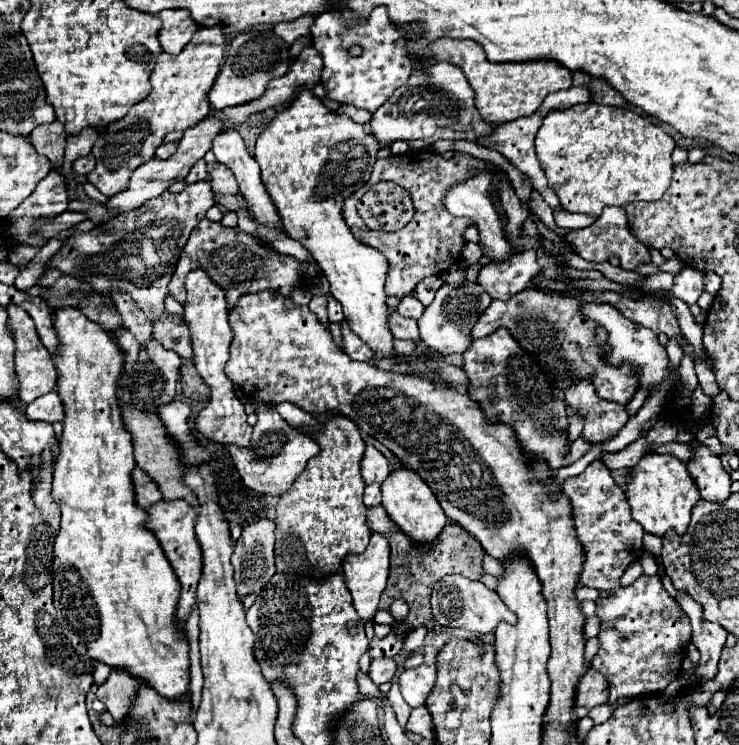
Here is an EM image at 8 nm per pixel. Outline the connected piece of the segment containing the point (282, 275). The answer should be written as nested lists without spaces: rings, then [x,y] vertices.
[[[203,218],[191,232],[187,246],[177,262],[173,278],[169,282],[169,294],[185,304],[183,280],[193,268],[205,270],[205,274],[225,290],[227,308],[233,308],[243,294],[253,294],[261,290],[277,290],[281,296],[291,296],[293,288],[307,284],[307,262],[299,262],[293,256],[283,256],[277,250],[263,246],[255,236],[241,232],[239,228],[225,228],[219,222]]]

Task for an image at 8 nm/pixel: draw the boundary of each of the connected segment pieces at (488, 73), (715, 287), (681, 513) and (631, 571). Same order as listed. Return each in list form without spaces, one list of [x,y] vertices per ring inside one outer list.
[[[439,38],[437,42],[425,40],[409,40],[407,52],[423,58],[435,58],[437,62],[451,62],[463,70],[471,88],[475,90],[475,104],[481,116],[489,124],[503,124],[521,116],[533,114],[547,94],[569,88],[571,72],[555,60],[527,60],[527,62],[489,62],[485,52],[477,42],[455,40],[455,38]]]
[[[705,272],[705,292],[717,294],[721,288],[721,278],[715,272]]]
[[[645,454],[637,466],[631,468],[629,474],[629,490],[627,490],[627,502],[631,506],[633,520],[637,520],[645,532],[663,536],[669,530],[675,530],[677,534],[685,534],[691,510],[699,502],[699,490],[693,478],[689,478],[687,466],[669,454]]]
[[[639,562],[631,564],[620,579],[621,585],[628,586],[632,584],[642,574],[643,569]]]

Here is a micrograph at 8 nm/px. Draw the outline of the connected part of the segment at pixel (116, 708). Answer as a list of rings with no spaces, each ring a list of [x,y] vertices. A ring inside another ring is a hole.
[[[111,670],[109,678],[97,688],[97,698],[107,706],[115,722],[121,722],[129,712],[129,704],[135,696],[135,690],[137,682],[133,676],[129,676],[129,672]]]

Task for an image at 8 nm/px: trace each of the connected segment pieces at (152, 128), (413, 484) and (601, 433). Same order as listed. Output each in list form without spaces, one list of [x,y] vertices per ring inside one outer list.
[[[223,24],[211,28],[199,28],[193,34],[189,46],[181,50],[181,54],[161,54],[157,58],[155,70],[151,74],[153,92],[137,102],[129,114],[117,122],[111,122],[99,132],[99,138],[93,146],[93,156],[97,166],[87,174],[87,180],[105,196],[117,194],[125,190],[129,176],[137,166],[155,156],[155,148],[163,142],[165,134],[173,130],[187,130],[201,122],[209,112],[207,94],[219,74],[219,66],[223,60],[223,52],[227,48],[227,36],[223,32]]]
[[[399,468],[391,472],[389,478],[381,484],[381,492],[383,492],[383,508],[387,510],[389,518],[393,518],[393,522],[401,528],[401,532],[407,534],[419,548],[427,550],[437,540],[437,534],[441,534],[443,526],[447,524],[447,516],[441,510],[431,488],[415,472],[407,468]]]
[[[581,378],[575,386],[565,390],[567,406],[585,418],[583,438],[589,442],[603,444],[617,436],[617,432],[629,420],[629,412],[625,406],[609,400],[601,400],[595,392],[591,378]]]

